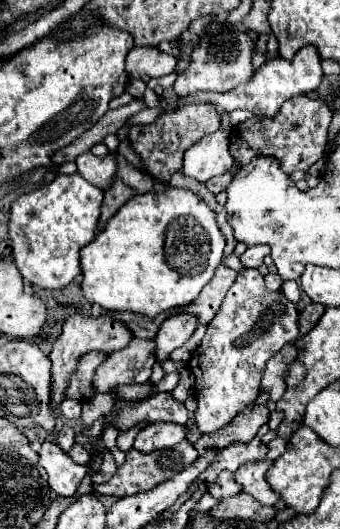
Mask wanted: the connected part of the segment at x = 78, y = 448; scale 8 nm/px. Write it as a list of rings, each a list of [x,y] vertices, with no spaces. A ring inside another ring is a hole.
[[[74,444],[74,448],[70,450],[70,458],[78,464],[86,464],[90,460],[90,452],[82,444]]]

